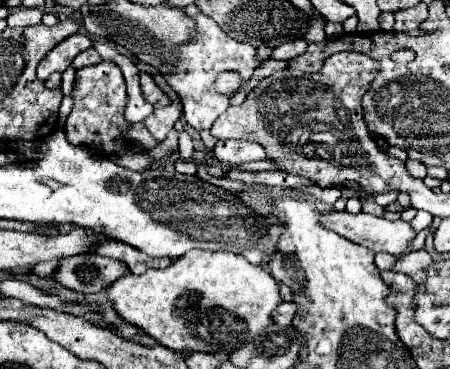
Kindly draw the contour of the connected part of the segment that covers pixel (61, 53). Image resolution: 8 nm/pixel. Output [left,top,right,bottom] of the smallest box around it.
[37,34,91,82]

